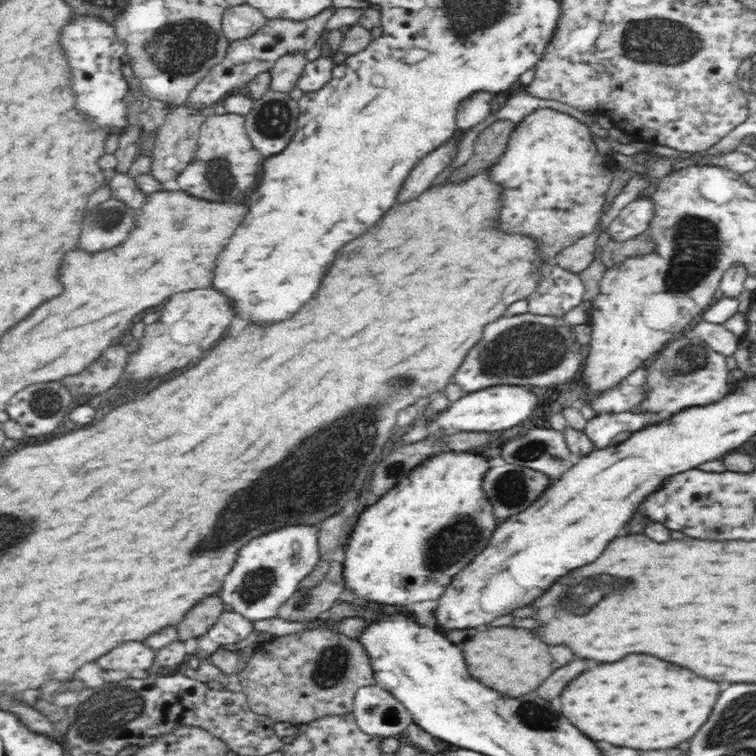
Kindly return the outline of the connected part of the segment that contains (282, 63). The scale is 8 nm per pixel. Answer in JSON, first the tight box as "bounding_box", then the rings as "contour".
{"bounding_box":[268,51,308,95],"contour":[[[304,51],[293,55],[284,55],[269,70],[270,88],[268,90],[288,95],[297,87],[298,79],[308,61]]]}

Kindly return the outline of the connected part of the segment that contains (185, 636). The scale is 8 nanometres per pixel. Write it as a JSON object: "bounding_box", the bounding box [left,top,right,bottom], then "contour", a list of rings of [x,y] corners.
{"bounding_box":[176,596,224,643],"contour":[[[219,596],[214,598],[206,598],[206,602],[198,604],[186,618],[184,622],[180,622],[176,626],[178,632],[178,641],[184,643],[192,638],[200,638],[204,636],[218,622],[221,614],[224,612],[222,609],[223,602]]]}

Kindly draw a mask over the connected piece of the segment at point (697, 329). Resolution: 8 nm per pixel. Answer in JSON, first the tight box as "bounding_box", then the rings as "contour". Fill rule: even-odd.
{"bounding_box":[689,320,741,356],"contour":[[[698,320],[689,334],[705,342],[709,349],[718,354],[736,356],[740,350],[741,337],[737,337],[722,324]]]}

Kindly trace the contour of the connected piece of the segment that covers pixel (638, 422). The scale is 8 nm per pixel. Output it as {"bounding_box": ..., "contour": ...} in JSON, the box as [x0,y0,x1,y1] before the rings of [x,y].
{"bounding_box":[586,411,664,449],"contour":[[[651,411],[604,412],[587,424],[586,434],[596,443],[597,449],[613,444],[613,438],[622,432],[637,433],[646,427],[659,425],[664,421],[662,413]]]}

